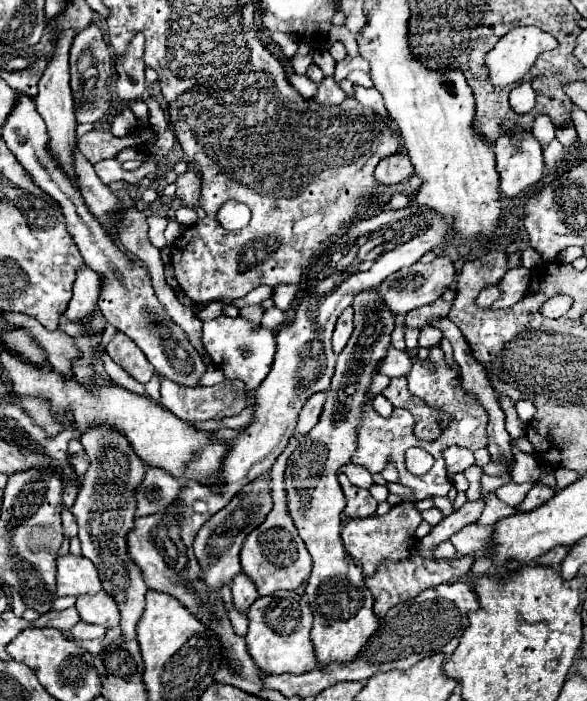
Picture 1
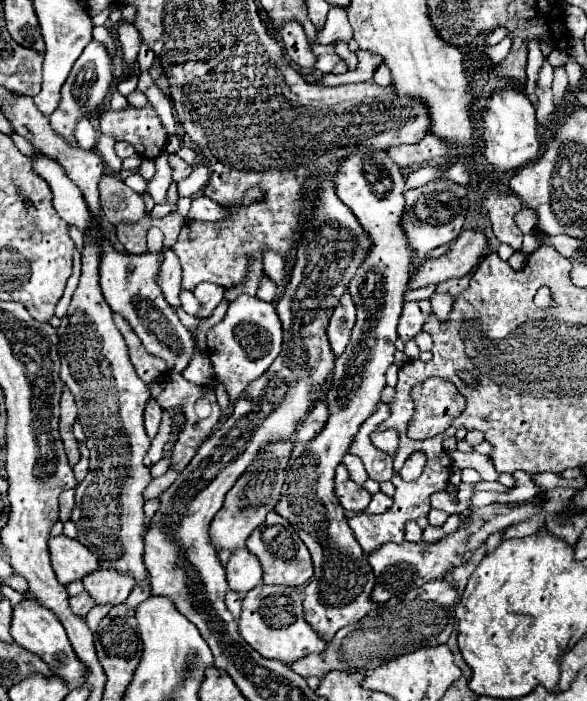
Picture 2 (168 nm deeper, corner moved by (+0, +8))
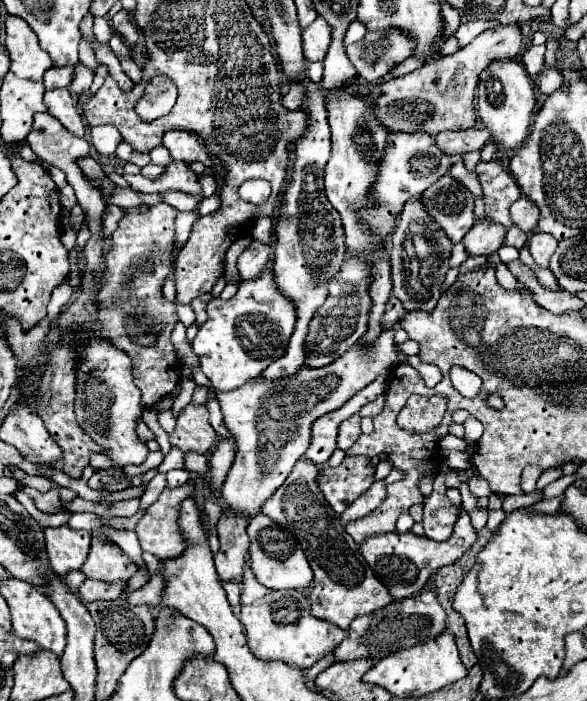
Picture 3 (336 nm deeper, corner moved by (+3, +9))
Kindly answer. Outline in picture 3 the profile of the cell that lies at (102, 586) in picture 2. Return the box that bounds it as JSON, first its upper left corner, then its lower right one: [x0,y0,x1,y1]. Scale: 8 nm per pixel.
[80,539,138,583]

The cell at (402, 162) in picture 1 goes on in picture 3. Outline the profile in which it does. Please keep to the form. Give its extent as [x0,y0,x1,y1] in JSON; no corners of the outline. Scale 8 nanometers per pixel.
[434,129,488,157]

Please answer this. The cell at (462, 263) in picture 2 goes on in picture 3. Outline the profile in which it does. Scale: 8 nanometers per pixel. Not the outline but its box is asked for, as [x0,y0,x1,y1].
[464,221,506,257]

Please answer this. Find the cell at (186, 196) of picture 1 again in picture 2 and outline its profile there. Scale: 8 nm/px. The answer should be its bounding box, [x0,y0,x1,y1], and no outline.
[169,154,191,182]

